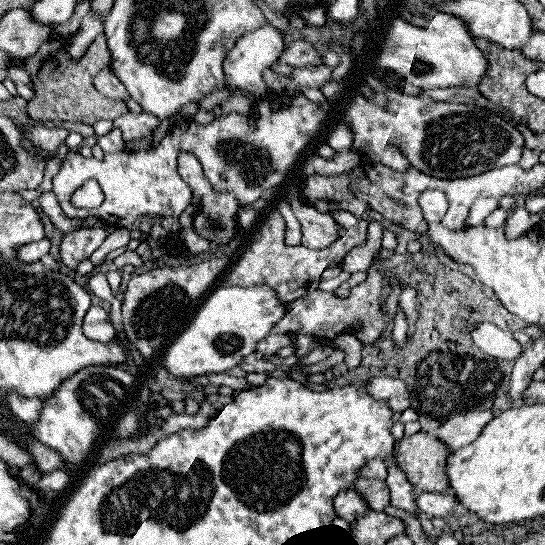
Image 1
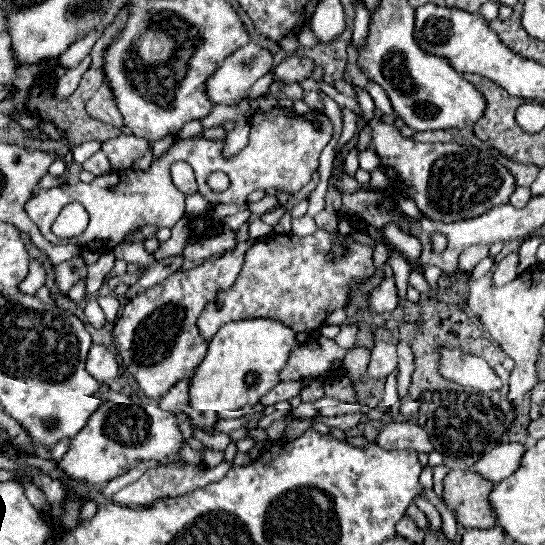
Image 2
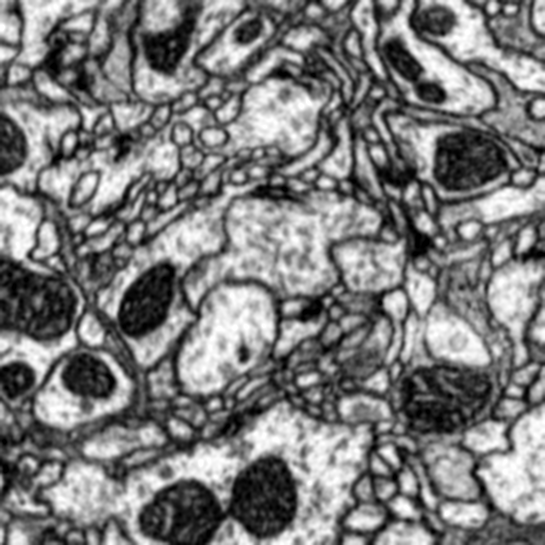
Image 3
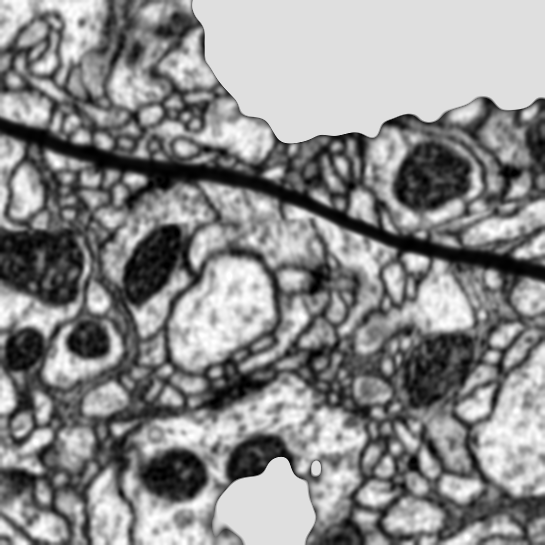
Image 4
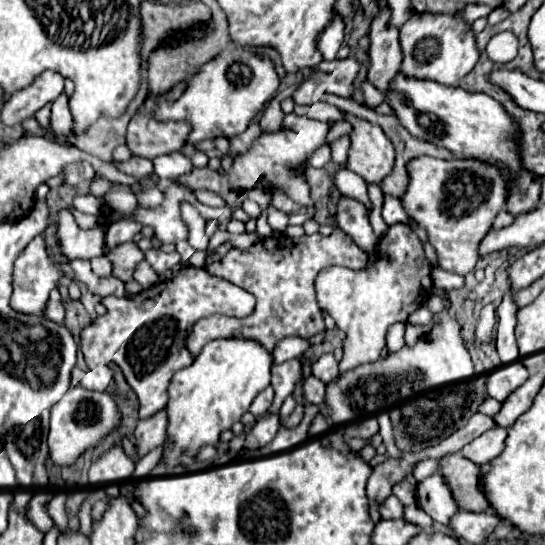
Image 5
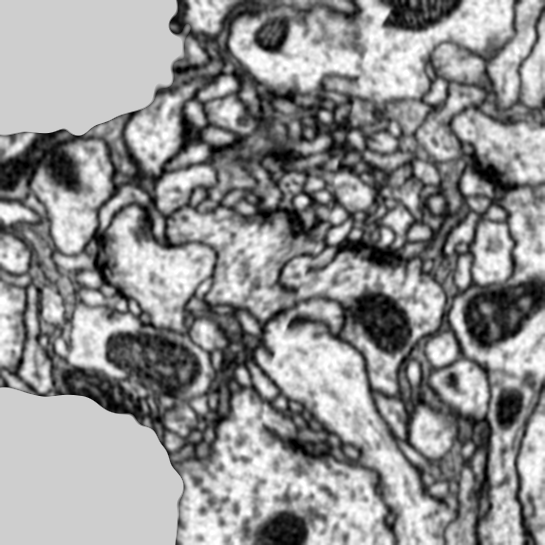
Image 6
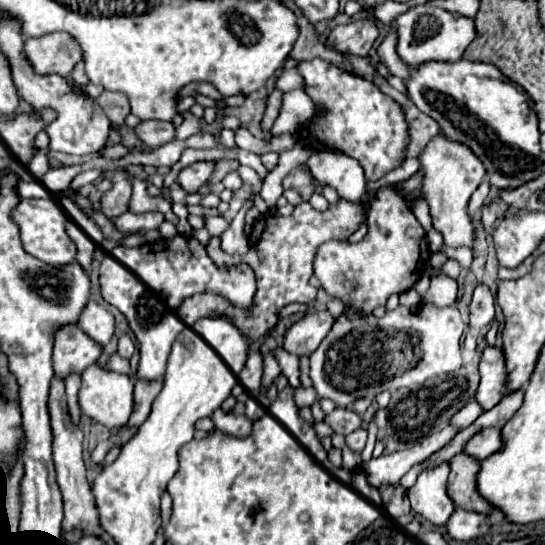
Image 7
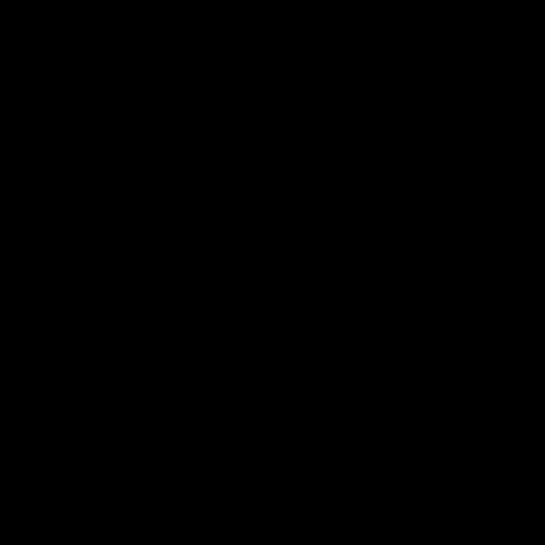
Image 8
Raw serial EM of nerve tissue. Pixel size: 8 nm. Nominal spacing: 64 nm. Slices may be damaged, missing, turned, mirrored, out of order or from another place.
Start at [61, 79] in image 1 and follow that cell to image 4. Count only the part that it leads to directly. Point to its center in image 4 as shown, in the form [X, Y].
[75, 86]

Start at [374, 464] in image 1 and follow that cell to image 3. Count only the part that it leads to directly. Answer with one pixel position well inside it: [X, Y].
[386, 486]

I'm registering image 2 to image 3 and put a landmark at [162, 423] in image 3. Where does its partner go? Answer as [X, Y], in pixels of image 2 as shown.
[192, 456]

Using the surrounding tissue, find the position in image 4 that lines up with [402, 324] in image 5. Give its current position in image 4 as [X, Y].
[402, 263]

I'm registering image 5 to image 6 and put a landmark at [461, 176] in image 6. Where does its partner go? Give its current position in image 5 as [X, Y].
[55, 212]

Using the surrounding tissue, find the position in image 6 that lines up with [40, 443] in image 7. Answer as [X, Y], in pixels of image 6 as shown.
[498, 471]

